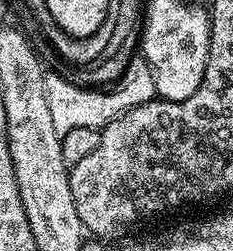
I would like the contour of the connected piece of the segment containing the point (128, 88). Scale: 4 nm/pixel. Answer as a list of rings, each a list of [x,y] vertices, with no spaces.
[[[141,57],[131,60],[121,77],[119,86],[111,89],[80,87],[77,83],[71,83],[65,74],[50,73],[46,76],[48,109],[52,112],[52,125],[56,125],[56,133],[60,136],[72,133],[72,129],[85,127],[101,129],[113,119],[119,119],[126,111],[136,109],[136,105],[144,105],[149,99],[155,98],[155,95],[152,69],[148,61]]]

